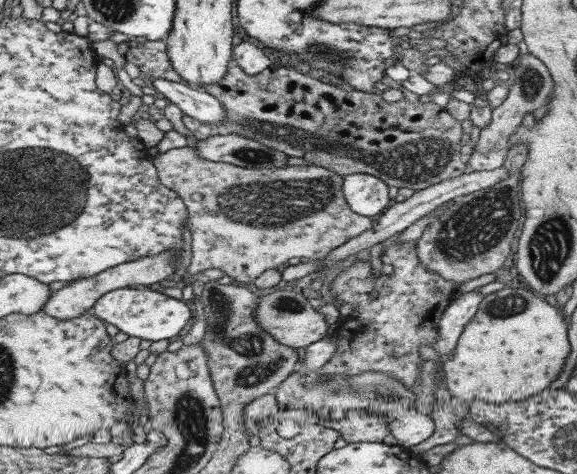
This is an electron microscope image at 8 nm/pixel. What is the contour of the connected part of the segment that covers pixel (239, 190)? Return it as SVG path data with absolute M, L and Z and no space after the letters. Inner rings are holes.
M190 145L182 148L171 148L162 154L157 154L154 157L153 165L156 169L158 182L166 189L173 191L182 199L186 207L187 217L185 227L190 232L190 264L188 264L187 272L194 274L208 268L218 268L222 270L226 276L234 280L234 283L251 283L260 273L268 269L275 269L276 266L284 264L290 258L308 258L308 260L319 260L325 254L328 254L333 248L344 244L352 237L357 237L361 232L368 230L374 225L369 216L362 216L354 212L347 204L342 194L342 176L336 174L326 168L314 165L286 165L280 168L264 169L245 169L244 167L234 166L224 162L212 162L204 160L195 155L195 151Z

